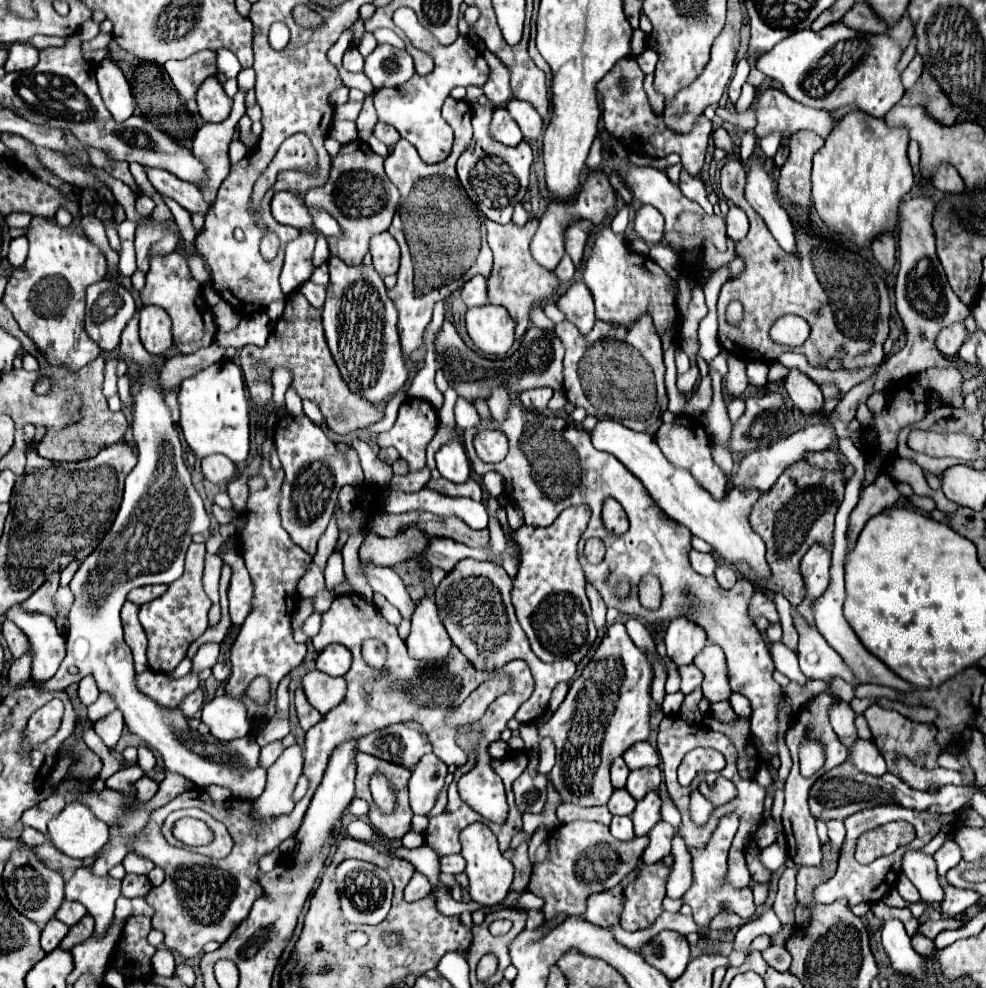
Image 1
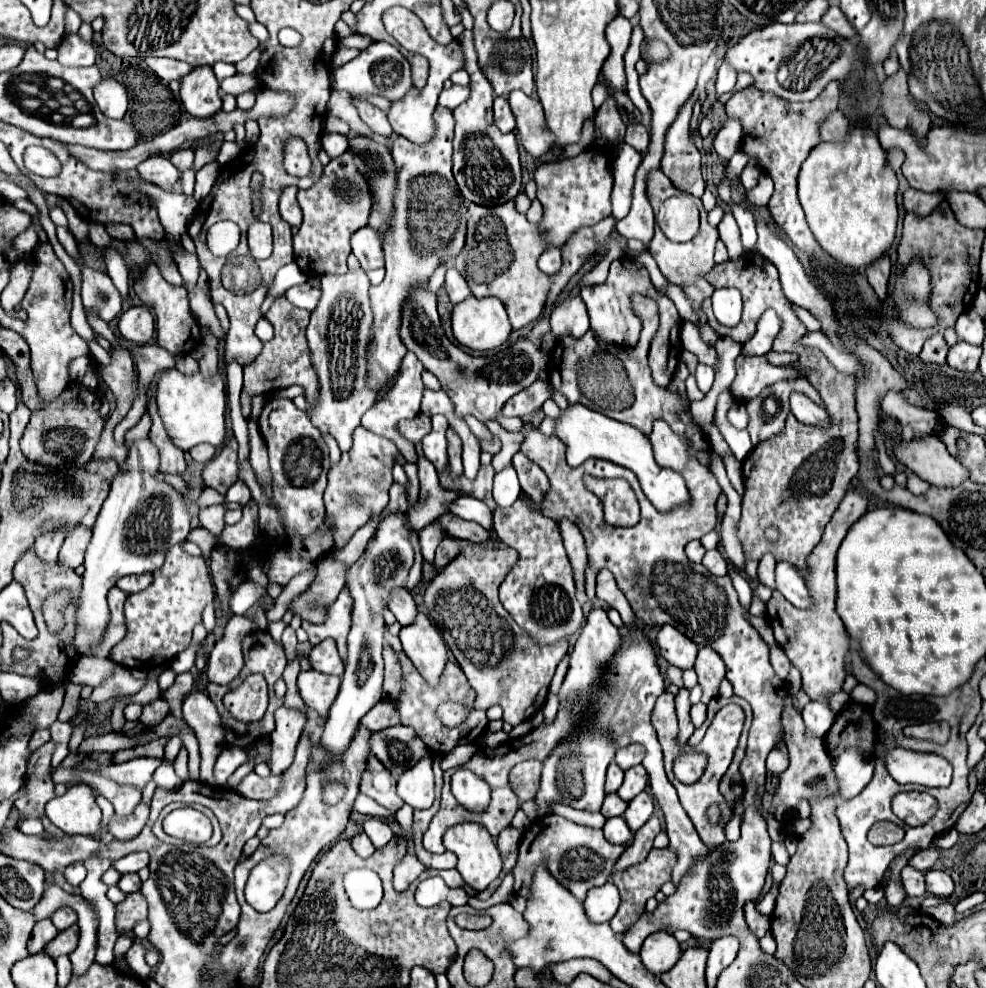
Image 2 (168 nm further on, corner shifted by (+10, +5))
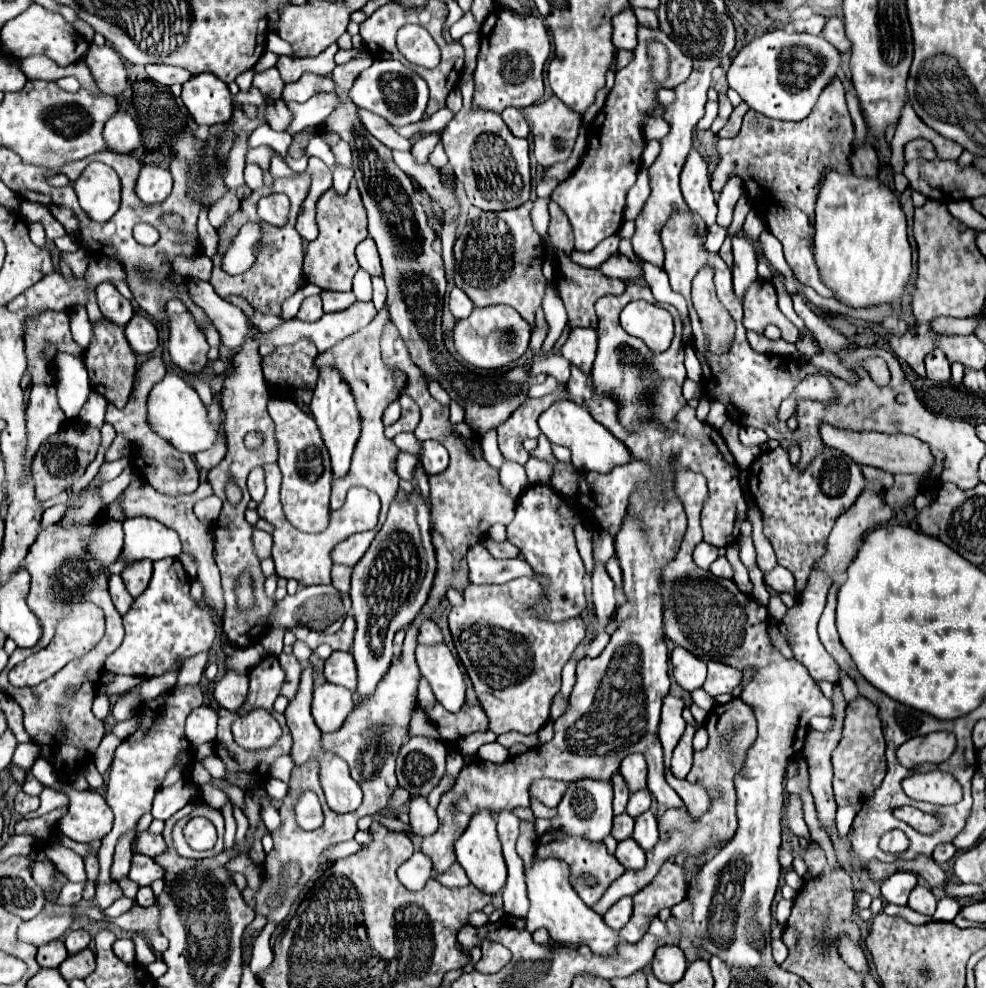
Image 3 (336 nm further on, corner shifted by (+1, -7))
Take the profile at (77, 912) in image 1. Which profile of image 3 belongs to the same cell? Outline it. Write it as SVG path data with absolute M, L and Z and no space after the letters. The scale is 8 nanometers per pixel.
M71 930L65 938L65 946L67 946L69 954L77 954L77 952L85 950L89 946L89 942L91 942L91 936L85 930Z

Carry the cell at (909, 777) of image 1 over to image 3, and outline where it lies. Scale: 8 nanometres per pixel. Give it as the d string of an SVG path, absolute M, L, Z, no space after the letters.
M931 770L927 774L911 774L903 780L903 790L913 800L923 800L931 804L955 804L961 800L959 782L945 772Z

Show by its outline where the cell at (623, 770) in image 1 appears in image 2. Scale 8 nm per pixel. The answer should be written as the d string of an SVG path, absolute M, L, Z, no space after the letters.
M612 762L608 766L608 774L606 774L606 792L616 792L620 788L622 780L624 780L622 768L616 762Z

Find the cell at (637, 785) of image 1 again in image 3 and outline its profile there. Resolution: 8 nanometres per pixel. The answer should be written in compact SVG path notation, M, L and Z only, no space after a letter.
M647 788L639 790L639 792L631 794L629 804L627 804L627 814L633 816L633 818L637 818L637 816L641 816L643 812L647 812L651 808L651 802L653 802L651 800L651 792Z

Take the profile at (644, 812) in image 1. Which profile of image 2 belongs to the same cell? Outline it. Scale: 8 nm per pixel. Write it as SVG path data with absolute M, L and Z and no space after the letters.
M640 792L632 802L628 802L628 810L624 812L624 820L630 826L632 832L636 832L638 828L642 828L648 818L654 812L654 800L650 796L650 792Z

